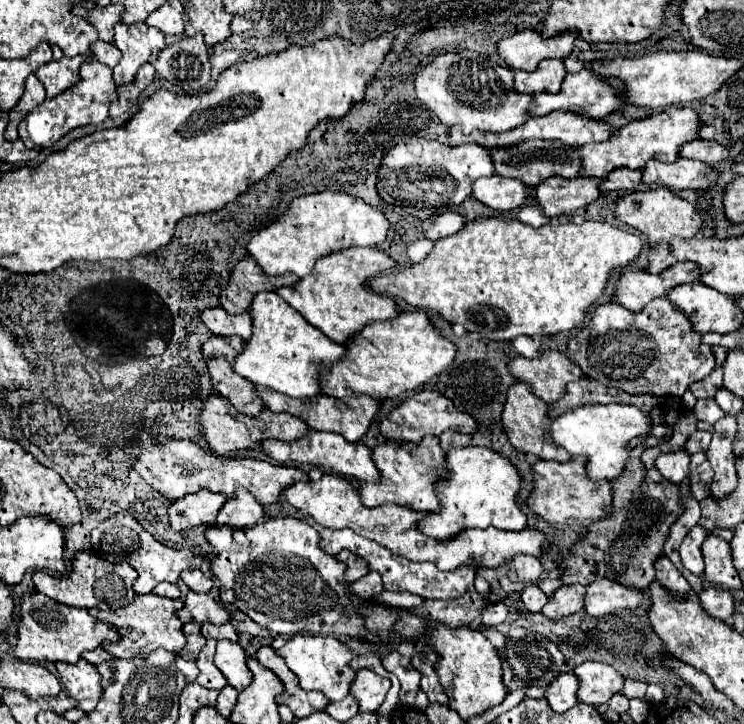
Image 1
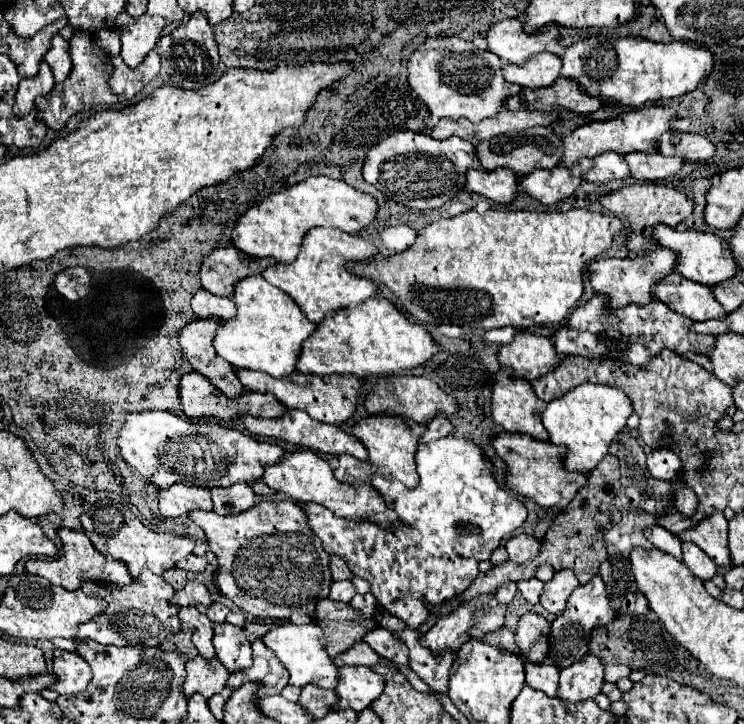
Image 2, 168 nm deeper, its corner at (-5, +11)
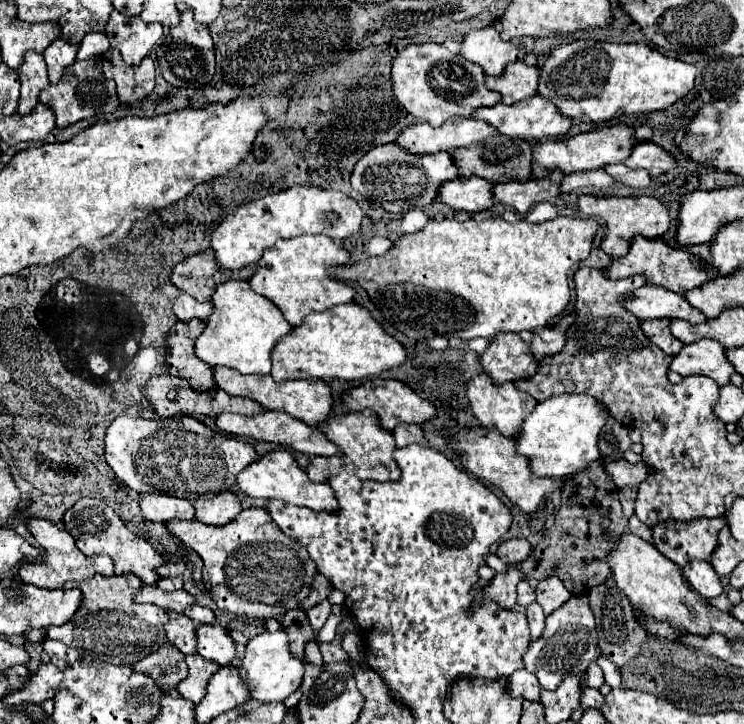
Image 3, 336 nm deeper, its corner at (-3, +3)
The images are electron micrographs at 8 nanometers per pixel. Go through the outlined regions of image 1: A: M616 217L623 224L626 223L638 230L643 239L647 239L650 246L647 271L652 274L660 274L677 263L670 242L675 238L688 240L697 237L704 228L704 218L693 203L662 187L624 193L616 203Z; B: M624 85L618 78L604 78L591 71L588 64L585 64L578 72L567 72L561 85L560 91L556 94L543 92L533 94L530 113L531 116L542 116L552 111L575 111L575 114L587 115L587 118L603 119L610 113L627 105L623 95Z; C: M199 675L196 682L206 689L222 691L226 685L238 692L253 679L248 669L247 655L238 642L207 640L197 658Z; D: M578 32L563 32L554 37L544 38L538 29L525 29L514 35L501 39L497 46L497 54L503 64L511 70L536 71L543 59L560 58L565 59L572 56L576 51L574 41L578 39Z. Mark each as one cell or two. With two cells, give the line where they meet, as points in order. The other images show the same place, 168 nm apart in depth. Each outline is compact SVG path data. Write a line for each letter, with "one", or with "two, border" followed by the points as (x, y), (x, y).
A: one
B: one
C: two, border (217, 642), (212, 660), (229, 684)
D: one

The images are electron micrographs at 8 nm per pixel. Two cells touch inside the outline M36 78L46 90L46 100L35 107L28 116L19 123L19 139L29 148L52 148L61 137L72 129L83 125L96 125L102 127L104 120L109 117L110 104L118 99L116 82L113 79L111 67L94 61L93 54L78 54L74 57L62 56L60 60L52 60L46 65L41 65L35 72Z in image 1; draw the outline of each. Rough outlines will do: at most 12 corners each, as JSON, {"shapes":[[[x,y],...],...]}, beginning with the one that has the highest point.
{"shapes":[[[93,54],[62,56],[38,67],[46,98],[79,83],[80,66]],[[80,66],[79,83],[19,123],[29,148],[102,127],[118,99],[111,67]]]}

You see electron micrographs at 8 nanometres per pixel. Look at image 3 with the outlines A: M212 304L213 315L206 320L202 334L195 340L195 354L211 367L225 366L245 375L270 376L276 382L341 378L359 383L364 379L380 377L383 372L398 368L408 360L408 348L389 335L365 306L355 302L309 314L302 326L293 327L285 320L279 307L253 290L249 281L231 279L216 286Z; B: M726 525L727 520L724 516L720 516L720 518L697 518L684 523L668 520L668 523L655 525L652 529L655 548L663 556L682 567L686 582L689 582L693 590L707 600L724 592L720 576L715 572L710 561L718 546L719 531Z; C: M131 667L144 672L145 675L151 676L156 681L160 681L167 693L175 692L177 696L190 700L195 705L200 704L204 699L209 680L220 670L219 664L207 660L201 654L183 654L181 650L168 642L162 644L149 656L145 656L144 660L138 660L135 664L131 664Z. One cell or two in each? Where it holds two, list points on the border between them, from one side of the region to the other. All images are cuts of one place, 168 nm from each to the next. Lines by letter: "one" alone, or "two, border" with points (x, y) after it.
A: two, border (294, 327), (273, 347), (270, 375)
B: two, border (709, 561), (695, 558), (688, 560), (681, 566)
C: two, border (185, 654), (184, 661), (187, 672), (175, 687), (175, 691)

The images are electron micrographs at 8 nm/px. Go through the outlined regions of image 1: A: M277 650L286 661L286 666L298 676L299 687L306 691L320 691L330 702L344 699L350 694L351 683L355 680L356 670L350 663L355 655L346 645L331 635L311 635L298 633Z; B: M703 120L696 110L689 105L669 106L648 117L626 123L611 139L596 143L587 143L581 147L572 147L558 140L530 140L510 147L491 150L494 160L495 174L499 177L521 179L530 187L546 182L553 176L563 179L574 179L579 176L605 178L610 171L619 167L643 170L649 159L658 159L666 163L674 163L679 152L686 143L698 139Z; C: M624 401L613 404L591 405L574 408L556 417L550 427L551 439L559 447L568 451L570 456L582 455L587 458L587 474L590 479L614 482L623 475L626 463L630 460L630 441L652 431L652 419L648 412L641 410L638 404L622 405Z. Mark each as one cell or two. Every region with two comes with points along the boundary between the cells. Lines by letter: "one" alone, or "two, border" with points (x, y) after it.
A: one
B: two, border (577, 147), (577, 153), (582, 159), (581, 175)
C: one

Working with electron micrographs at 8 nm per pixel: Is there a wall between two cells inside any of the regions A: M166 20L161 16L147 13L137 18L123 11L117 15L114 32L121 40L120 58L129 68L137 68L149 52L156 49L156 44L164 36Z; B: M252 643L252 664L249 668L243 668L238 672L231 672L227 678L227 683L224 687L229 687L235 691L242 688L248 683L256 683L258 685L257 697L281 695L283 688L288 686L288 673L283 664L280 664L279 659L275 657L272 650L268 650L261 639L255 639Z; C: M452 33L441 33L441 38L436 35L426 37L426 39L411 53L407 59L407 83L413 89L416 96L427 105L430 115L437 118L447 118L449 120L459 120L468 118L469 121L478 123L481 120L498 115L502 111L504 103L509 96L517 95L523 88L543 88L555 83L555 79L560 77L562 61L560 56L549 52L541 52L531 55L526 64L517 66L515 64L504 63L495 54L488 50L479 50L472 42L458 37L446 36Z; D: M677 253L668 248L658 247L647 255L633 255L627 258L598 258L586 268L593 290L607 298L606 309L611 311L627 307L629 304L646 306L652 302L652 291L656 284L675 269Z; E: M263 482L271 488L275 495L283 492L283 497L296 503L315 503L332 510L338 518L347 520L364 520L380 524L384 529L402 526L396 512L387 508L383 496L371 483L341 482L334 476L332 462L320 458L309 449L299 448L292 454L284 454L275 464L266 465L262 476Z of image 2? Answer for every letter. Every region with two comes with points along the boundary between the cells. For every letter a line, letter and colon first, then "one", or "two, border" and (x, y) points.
A: one
B: one
C: two, border (503, 62), (501, 64), (502, 76), (507, 82), (514, 83), (520, 88)
D: one
E: one

